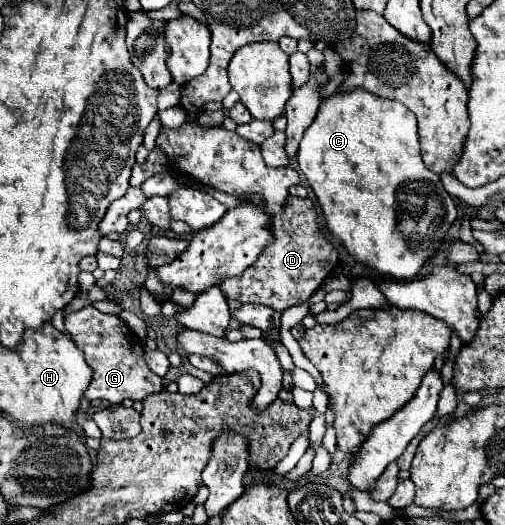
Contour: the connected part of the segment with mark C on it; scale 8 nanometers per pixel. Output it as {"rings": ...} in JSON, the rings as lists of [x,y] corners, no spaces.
{"rings":[[[361,87],[323,99],[313,125],[307,127],[301,139],[297,163],[321,203],[325,225],[333,237],[341,241],[359,263],[377,269],[379,275],[399,281],[417,277],[429,255],[445,241],[457,217],[457,207],[443,189],[439,175],[433,175],[423,165],[415,115],[403,103],[373,95]]]}

